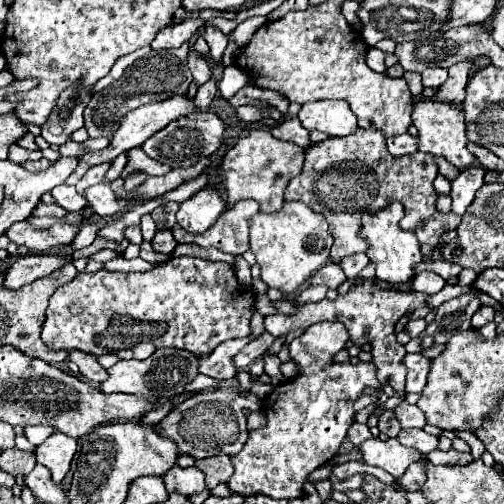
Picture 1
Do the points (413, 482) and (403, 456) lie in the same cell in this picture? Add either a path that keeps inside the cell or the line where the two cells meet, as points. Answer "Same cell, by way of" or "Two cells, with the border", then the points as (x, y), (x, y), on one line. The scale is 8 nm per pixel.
Two cells, with the border (397, 479), (402, 478), (402, 475), (404, 475), (412, 463), (417, 463), (424, 457)

